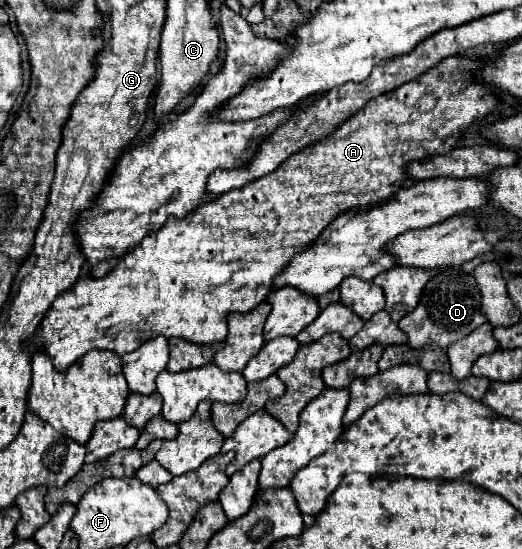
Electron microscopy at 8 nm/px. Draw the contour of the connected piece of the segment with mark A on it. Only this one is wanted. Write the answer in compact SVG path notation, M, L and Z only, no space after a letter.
M467 57L445 59L419 75L417 81L371 99L351 119L337 125L331 135L289 155L273 173L201 203L183 219L169 217L161 229L151 231L139 245L119 257L117 267L105 277L97 279L85 273L71 289L63 291L45 313L35 335L23 345L47 353L53 367L63 373L87 351L113 351L121 357L157 335L203 345L225 341L227 313L247 313L265 301L271 293L273 277L295 253L315 241L333 217L351 207L381 203L393 197L403 181L407 181L403 165L453 151L461 131L475 119L483 119L497 105L491 89L473 75L477 67L479 61Z

